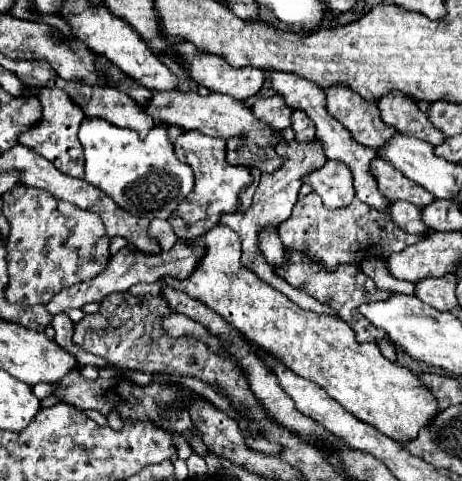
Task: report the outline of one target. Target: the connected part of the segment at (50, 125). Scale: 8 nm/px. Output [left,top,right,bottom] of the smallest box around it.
[20,88,84,178]

